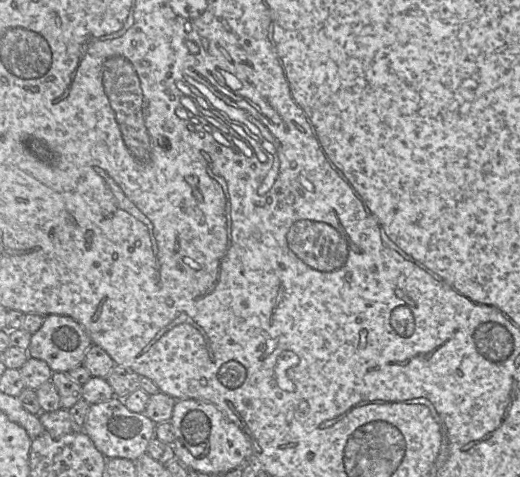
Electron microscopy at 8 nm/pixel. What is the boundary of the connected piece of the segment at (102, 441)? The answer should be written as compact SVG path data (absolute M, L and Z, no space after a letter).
M113 399L90 406L83 432L91 439L97 450L107 459L123 458L135 461L145 454L155 437L156 425L144 412L134 413L126 408L124 399Z

